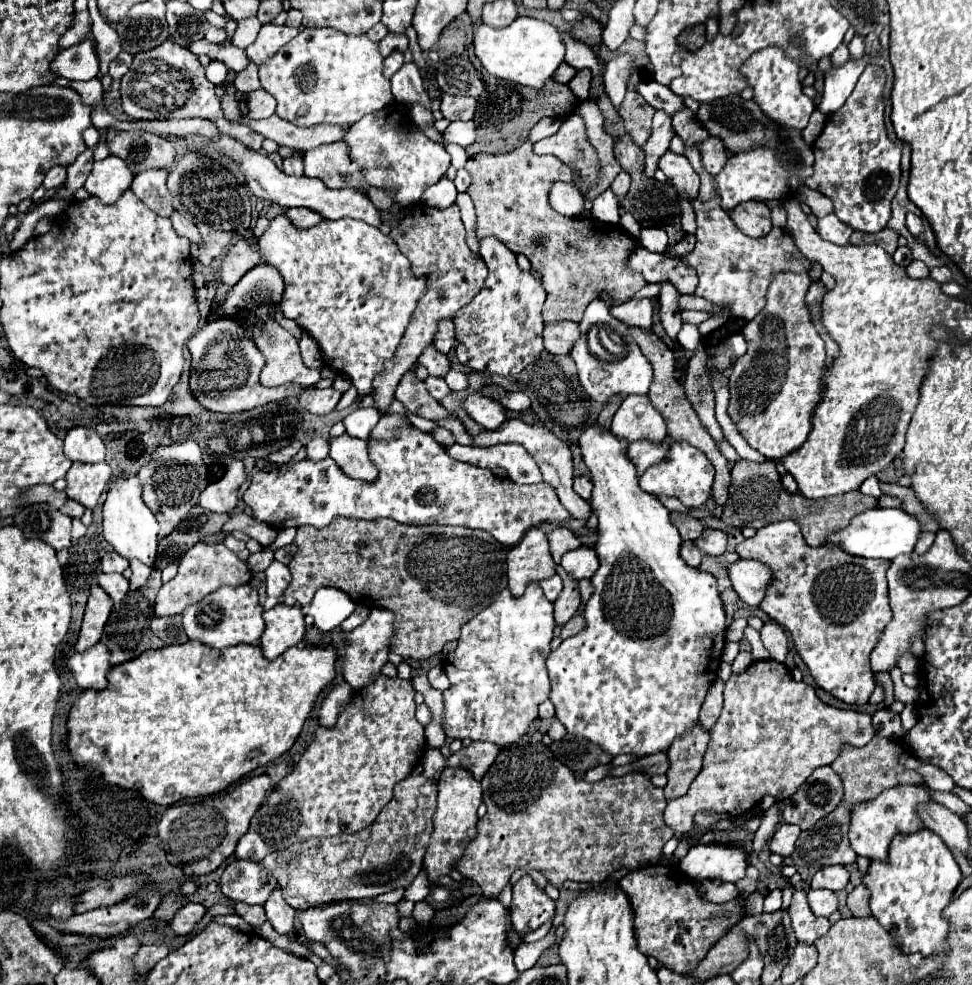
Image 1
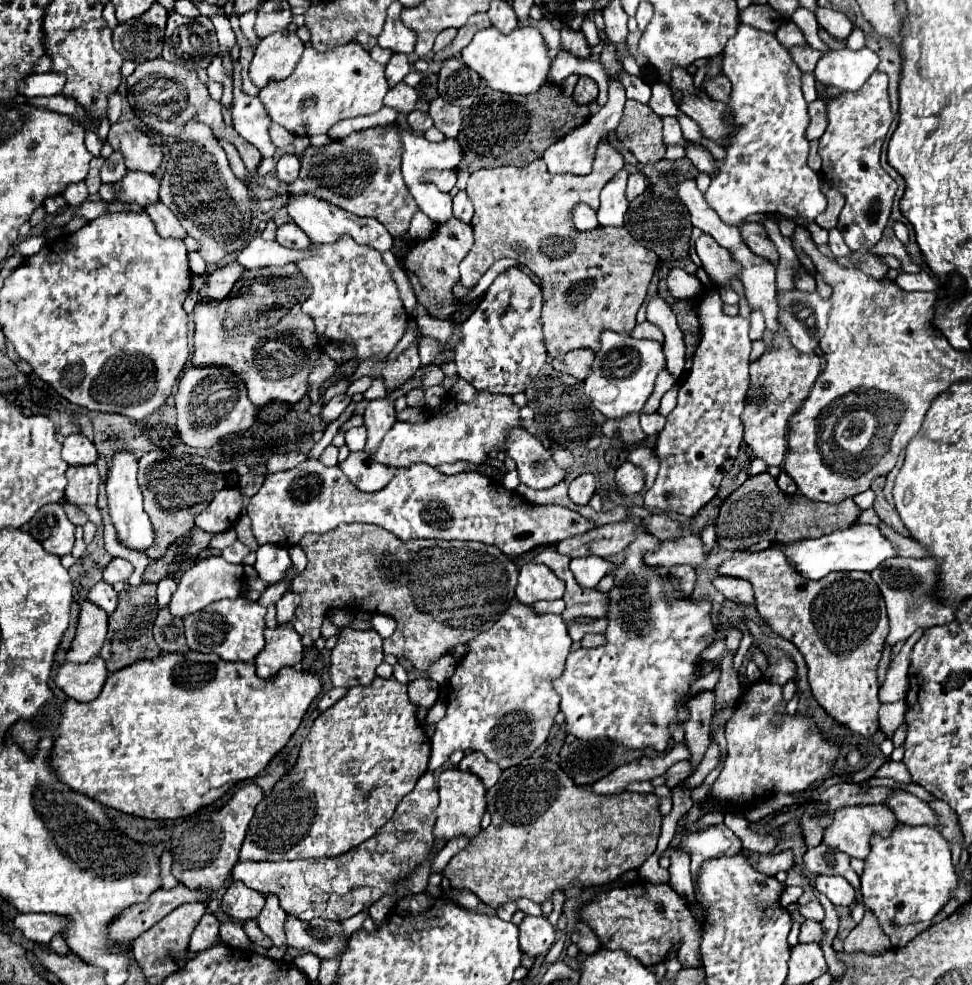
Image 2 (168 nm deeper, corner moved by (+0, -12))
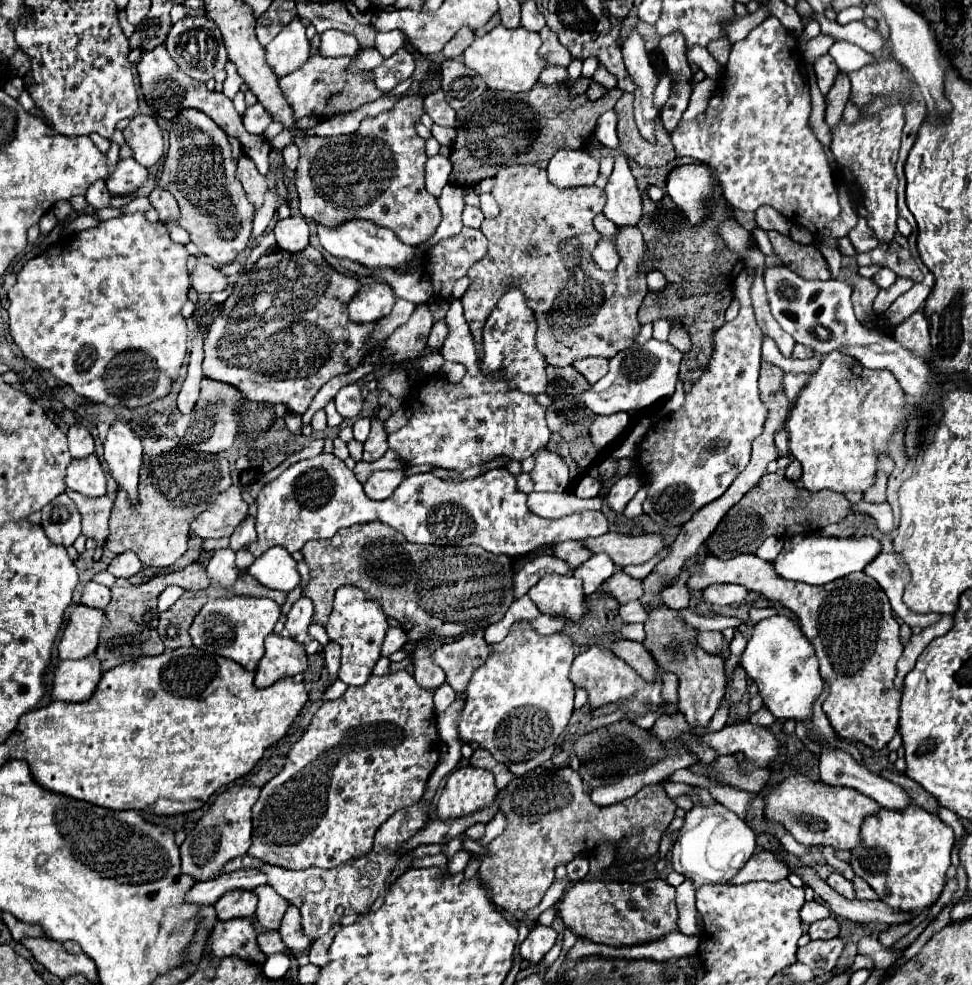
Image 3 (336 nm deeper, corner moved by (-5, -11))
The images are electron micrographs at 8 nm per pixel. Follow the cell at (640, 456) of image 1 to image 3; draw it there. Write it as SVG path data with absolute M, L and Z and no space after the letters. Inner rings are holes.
M625 475L625 477L619 477L617 483L611 487L609 495L607 495L607 501L609 501L609 507L615 511L615 513L621 513L625 509L625 505L633 499L633 495L639 491L641 483L639 483L639 477L635 475Z

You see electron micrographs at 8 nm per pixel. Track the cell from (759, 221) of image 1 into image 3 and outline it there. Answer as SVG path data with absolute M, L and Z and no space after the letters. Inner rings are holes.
M767 231L769 241L773 245L773 253L783 261L783 265L791 271L795 271L797 275L801 275L803 279L829 279L829 267L821 255L821 251L815 245L799 245L795 243L791 237L787 235L779 235L777 231Z

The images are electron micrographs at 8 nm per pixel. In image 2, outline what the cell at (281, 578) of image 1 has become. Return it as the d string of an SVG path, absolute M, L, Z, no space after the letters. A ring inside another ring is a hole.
M286 592L286 594L278 600L278 604L276 604L276 608L278 608L278 614L276 614L278 624L290 624L290 622L294 620L294 612L296 612L298 604L300 604L298 594Z

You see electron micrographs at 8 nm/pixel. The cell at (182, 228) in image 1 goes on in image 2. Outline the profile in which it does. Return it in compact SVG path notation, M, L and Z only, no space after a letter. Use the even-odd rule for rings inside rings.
M156 202L146 206L144 210L164 238L186 238L186 230L182 228L182 224L178 224L178 218L170 212L170 208L166 208L166 204Z

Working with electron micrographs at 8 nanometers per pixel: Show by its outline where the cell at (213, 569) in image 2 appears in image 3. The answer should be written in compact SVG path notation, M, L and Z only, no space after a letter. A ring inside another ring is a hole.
M219 549L213 553L211 561L205 567L207 577L209 577L209 585L211 587L223 587L223 589L231 589L233 583L239 577L239 569L235 565L235 553L231 549Z

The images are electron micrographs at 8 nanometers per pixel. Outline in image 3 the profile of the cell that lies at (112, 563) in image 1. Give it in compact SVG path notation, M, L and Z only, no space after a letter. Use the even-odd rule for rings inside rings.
M125 551L125 553L121 553L121 555L117 555L111 563L109 563L109 567L107 567L107 571L111 573L111 575L115 575L115 577L133 577L135 573L139 573L143 569L143 565L141 565L141 561L139 561L139 557L135 555L135 553L131 553L131 551Z

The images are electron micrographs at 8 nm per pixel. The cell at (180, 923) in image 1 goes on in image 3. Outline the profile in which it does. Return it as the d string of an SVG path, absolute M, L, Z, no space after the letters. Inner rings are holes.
M229 919L229 921L217 921L211 935L209 935L209 941L207 941L207 947L209 951L215 955L215 957L227 957L227 955L239 955L247 961L257 961L257 963L263 963L265 961L265 955L259 951L257 947L257 941L255 941L257 933L251 925L251 919Z

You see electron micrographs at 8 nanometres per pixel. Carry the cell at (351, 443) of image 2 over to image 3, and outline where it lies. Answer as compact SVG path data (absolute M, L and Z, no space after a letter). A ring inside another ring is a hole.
M361 417L355 421L353 425L353 435L359 443L365 443L367 441L367 435L369 435L369 419L367 417Z

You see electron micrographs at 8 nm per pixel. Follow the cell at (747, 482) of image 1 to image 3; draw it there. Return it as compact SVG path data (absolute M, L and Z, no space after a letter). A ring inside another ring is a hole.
M771 473L763 475L763 479L751 491L747 491L737 505L733 505L727 511L721 525L707 539L705 545L711 555L729 559L739 553L755 553L769 535L787 537L791 527L795 527L797 531L800 527L801 533L817 532L828 524L838 523L849 513L851 513L851 501L845 495L831 493L827 489L811 493L787 481L783 475Z

